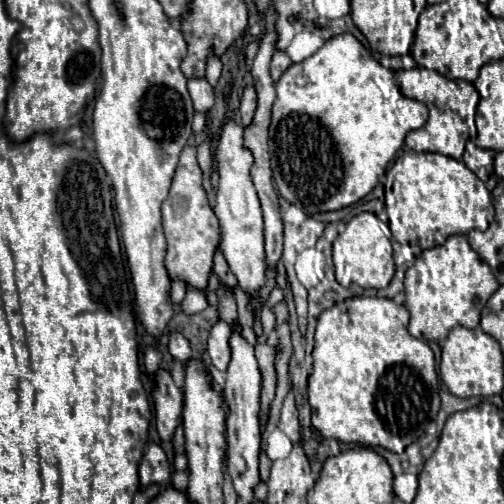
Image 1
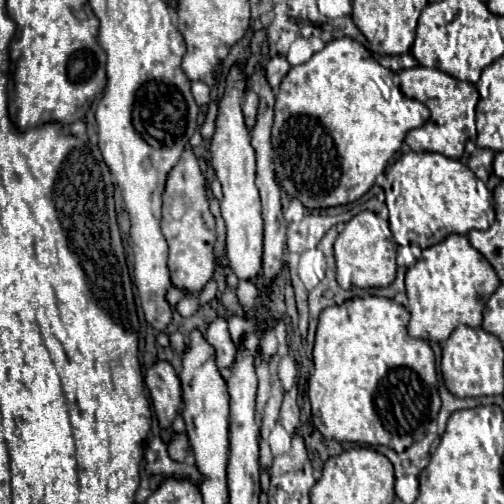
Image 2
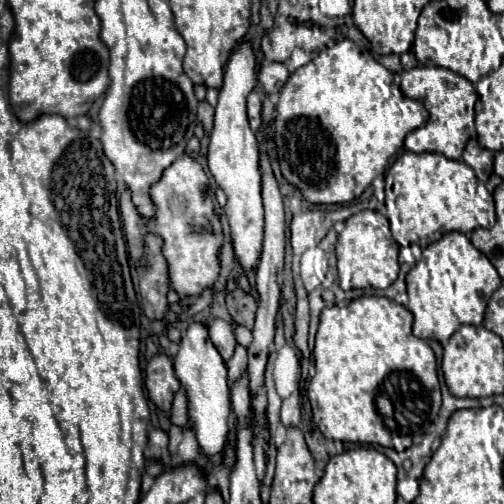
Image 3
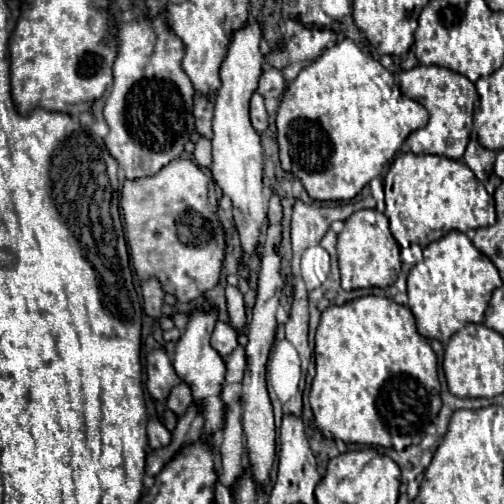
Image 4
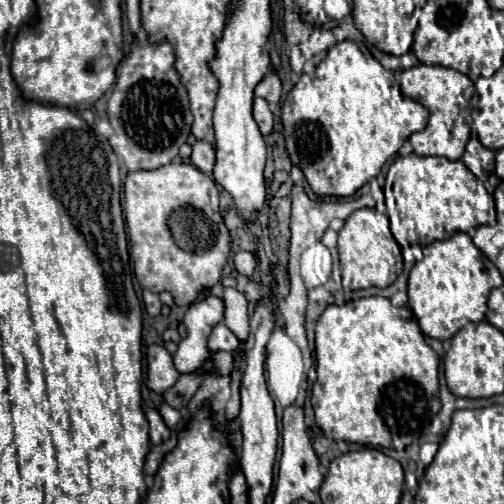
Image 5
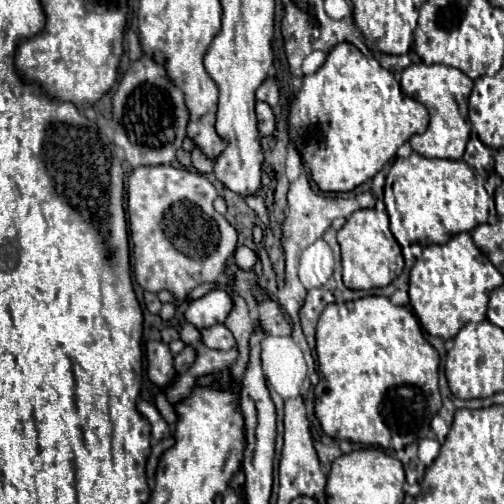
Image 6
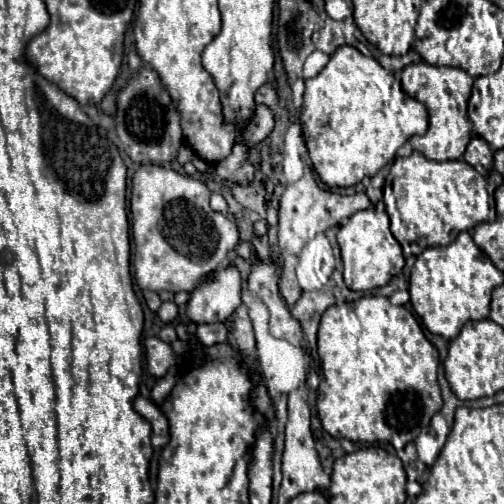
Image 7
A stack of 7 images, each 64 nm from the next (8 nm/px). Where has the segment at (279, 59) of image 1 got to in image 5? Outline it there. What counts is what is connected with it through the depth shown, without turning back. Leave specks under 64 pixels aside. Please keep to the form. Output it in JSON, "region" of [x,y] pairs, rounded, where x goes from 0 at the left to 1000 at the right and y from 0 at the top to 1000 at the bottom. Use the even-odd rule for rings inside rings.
{"region":[[[532,143],[520,163],[508,171],[508,190],[532,198],[532,202],[552,202],[560,187],[560,163],[548,143]]]}

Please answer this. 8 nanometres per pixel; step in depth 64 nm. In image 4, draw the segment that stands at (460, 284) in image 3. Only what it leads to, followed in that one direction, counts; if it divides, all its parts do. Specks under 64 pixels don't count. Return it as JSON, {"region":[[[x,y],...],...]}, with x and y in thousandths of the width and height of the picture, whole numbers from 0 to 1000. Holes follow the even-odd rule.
{"region":[[[889,460],[873,476],[841,492],[841,516],[810,544],[810,611],[825,631],[825,655],[837,671],[865,671],[877,683],[925,643],[952,643],[960,615],[996,552],[984,528],[940,492],[921,460]]]}

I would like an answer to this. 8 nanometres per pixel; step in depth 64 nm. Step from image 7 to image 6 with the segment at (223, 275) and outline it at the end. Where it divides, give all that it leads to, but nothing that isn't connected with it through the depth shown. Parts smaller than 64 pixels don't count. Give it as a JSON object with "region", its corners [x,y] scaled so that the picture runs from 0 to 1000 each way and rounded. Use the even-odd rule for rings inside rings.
{"region":[[[425,571],[405,591],[381,595],[365,619],[365,631],[373,643],[389,647],[393,655],[405,655],[405,651],[444,639],[456,615],[460,615],[456,583],[448,575]]]}

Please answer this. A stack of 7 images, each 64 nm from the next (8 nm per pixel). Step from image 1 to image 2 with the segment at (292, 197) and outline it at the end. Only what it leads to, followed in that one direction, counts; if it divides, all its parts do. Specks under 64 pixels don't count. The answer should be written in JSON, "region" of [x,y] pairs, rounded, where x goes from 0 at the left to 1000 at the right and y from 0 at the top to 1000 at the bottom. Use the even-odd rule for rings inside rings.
{"region":[[[690,71],[651,83],[607,127],[575,135],[548,190],[540,250],[544,341],[567,385],[615,417],[635,417],[694,405],[742,369],[746,353],[766,337],[770,317],[798,294],[806,266],[849,238],[849,214],[802,190],[778,155],[782,143],[754,131],[714,83]]]}

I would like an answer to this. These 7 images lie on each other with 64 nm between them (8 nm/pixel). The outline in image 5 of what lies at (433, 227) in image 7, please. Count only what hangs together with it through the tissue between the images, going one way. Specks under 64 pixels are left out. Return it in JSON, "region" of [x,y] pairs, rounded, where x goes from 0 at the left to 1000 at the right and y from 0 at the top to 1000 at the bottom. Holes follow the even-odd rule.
{"region":[[[829,306],[790,310],[770,333],[760,383],[774,456],[798,492],[825,480],[849,488],[865,476],[885,476],[905,460],[986,442],[978,389],[917,317],[897,321],[873,310]],[[786,405],[794,405],[794,421]],[[794,429],[802,429],[802,444]]]}

